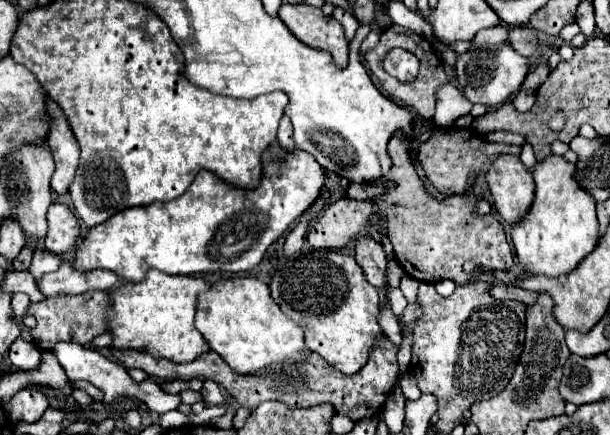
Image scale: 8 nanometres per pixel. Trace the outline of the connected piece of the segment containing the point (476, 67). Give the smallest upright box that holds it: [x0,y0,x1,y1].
[454,25,530,107]

